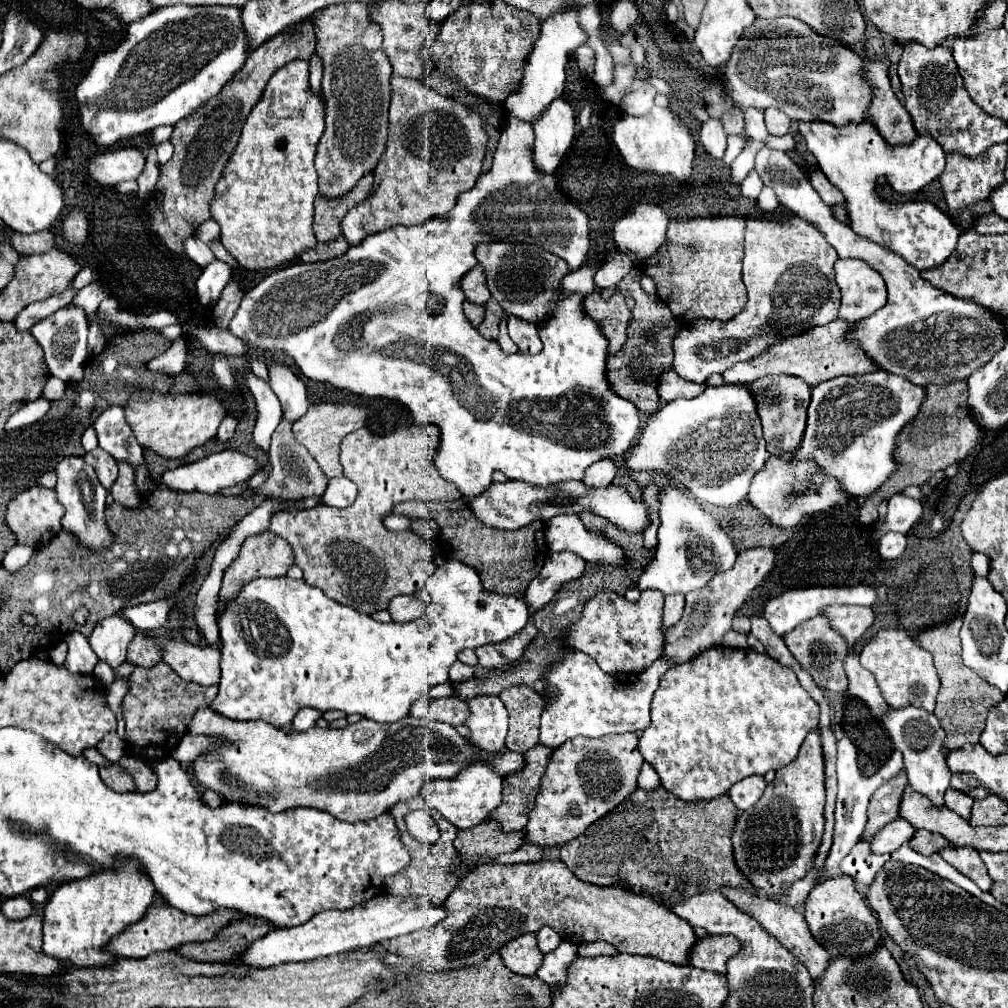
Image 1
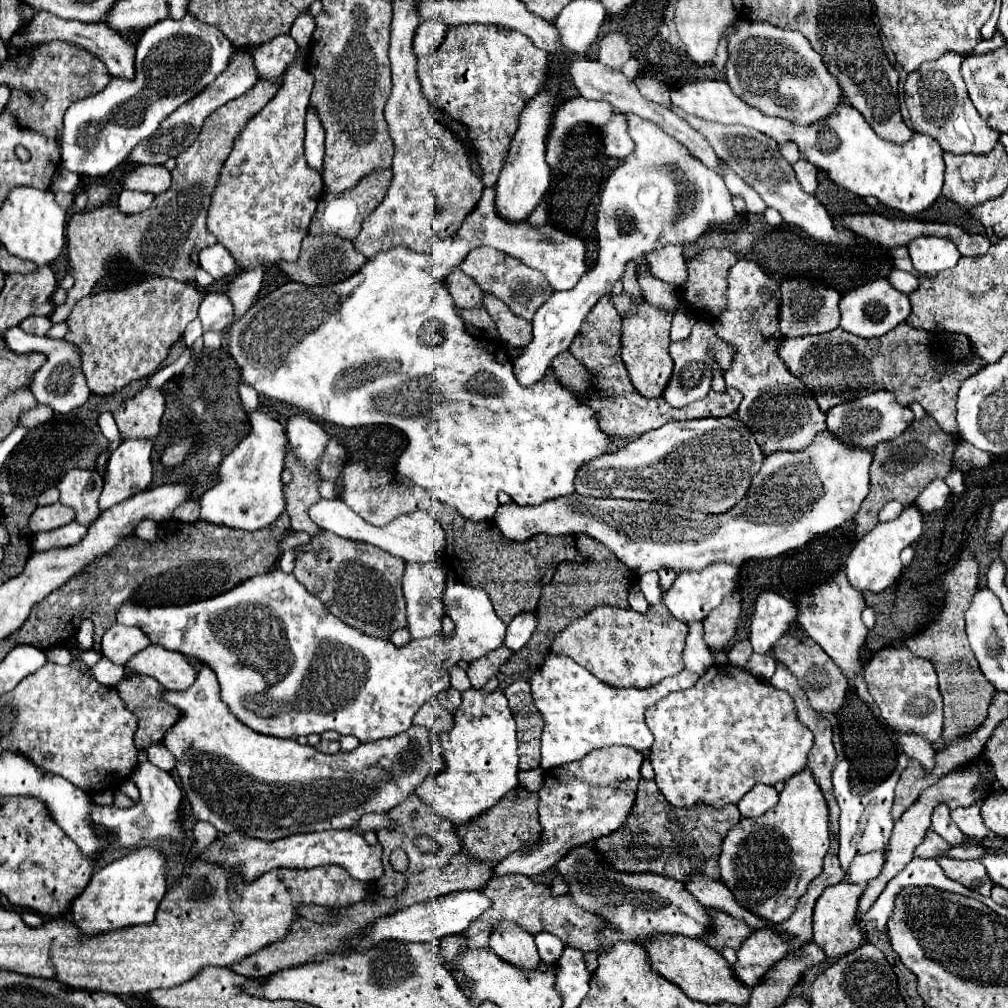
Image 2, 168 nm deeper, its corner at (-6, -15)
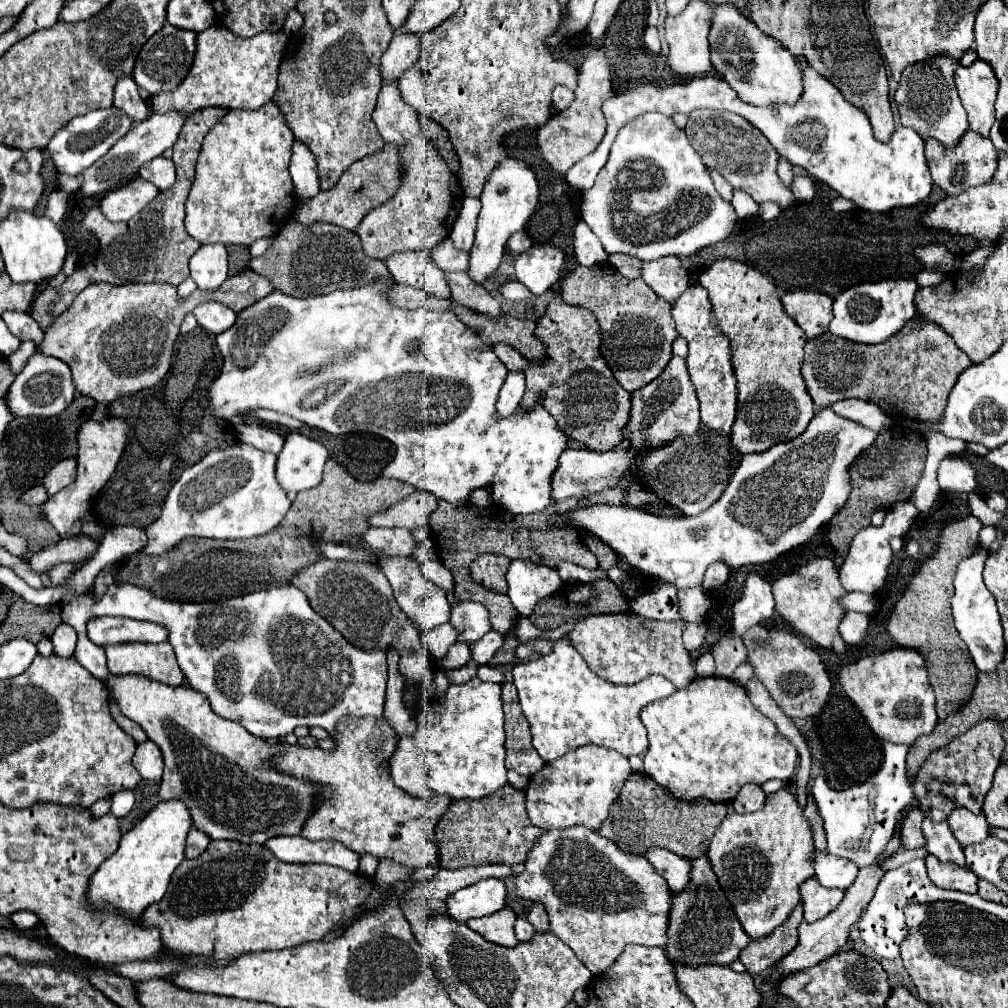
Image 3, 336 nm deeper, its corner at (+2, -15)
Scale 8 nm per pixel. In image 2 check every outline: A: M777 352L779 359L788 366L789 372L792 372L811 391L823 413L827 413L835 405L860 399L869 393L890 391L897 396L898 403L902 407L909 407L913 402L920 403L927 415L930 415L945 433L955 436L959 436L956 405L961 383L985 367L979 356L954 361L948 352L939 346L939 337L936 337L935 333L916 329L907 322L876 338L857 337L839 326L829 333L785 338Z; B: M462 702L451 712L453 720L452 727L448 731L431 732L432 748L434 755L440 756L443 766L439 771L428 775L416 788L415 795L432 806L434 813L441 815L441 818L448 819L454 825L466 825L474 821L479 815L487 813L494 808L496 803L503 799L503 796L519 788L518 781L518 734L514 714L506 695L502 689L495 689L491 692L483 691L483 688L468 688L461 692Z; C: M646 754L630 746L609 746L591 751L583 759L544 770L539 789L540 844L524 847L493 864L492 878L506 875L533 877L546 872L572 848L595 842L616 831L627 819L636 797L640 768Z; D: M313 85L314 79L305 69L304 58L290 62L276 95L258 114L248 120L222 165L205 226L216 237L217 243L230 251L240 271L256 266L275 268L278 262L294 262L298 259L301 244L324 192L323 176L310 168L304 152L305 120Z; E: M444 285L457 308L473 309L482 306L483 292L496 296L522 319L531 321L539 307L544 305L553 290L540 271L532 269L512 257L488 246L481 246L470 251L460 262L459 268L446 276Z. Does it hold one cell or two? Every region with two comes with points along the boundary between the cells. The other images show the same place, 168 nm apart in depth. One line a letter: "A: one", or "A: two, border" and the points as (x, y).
A: one
B: one
C: one
D: one
E: two, border (459, 267), (471, 279), (483, 291)

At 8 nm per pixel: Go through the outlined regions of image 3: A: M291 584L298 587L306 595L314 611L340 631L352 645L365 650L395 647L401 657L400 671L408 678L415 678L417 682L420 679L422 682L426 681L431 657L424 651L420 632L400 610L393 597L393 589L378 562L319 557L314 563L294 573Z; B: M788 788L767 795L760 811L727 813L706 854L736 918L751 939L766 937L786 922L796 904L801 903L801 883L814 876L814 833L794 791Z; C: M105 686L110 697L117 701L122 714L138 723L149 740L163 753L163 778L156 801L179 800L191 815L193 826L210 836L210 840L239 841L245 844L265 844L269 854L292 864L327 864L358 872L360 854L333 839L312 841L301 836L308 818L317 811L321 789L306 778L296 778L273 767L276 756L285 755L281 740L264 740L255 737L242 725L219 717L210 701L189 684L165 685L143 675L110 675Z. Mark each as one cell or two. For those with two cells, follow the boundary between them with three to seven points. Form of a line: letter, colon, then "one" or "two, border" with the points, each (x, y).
A: one
B: one
C: two, border (300, 836), (274, 836), (264, 843)

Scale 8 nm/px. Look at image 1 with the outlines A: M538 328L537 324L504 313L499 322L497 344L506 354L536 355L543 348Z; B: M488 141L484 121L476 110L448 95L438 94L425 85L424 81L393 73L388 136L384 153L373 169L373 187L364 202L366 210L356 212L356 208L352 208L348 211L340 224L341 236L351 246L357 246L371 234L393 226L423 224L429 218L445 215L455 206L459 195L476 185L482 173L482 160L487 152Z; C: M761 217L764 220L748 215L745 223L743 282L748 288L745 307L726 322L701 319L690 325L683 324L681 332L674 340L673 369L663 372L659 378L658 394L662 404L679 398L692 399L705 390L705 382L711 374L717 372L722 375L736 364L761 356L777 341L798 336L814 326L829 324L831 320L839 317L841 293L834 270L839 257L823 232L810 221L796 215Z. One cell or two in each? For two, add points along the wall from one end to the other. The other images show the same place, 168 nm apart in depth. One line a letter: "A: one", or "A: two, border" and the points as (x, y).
A: two, border (508, 316), (506, 318), (506, 330), (519, 352)
B: one
C: two, border (673, 368), (685, 379), (704, 383)

